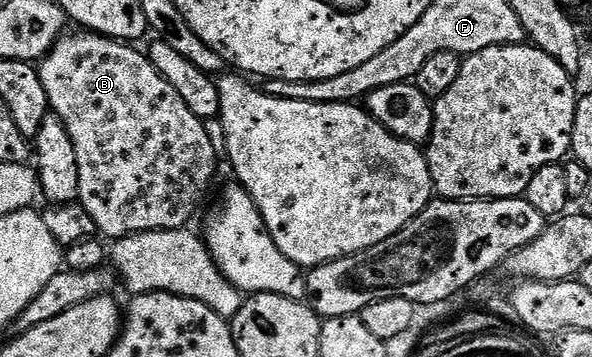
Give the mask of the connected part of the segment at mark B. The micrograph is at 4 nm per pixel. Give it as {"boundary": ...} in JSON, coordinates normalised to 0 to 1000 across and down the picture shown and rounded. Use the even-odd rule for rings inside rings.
{"boundary":[[[150,87],[113,90],[98,106],[90,132],[81,140],[63,185],[68,210],[68,232],[74,232],[74,255],[81,266],[84,317],[98,328],[108,356],[115,356],[115,378],[122,387],[122,415],[128,420],[128,468],[135,468],[135,535],[130,571],[155,602],[155,625],[162,625],[166,653],[174,667],[204,669],[220,664],[226,653],[269,653],[279,641],[311,641],[323,627],[328,594],[341,574],[341,560],[355,541],[355,515],[361,507],[361,482],[368,473],[372,434],[358,412],[358,389],[351,389],[348,339],[340,328],[324,322],[318,311],[318,289],[304,277],[304,263],[264,199],[264,188],[253,174],[252,157],[240,148],[225,123],[209,115],[194,115],[191,104],[172,104],[167,92]]]}

